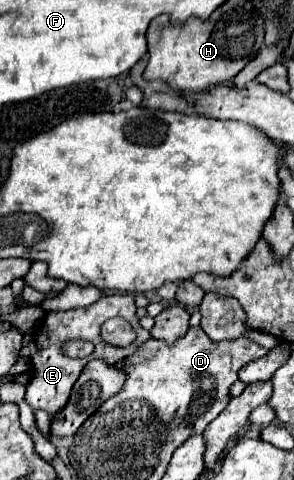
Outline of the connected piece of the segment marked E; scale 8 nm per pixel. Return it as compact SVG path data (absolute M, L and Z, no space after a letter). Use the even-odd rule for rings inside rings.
M114 294L114 296L102 296L100 300L96 300L92 306L88 308L78 308L78 310L66 310L66 312L48 312L36 332L36 346L38 346L38 352L30 358L30 364L32 364L32 378L30 378L30 384L26 388L26 400L30 402L30 406L36 410L36 408L44 408L50 416L56 414L56 410L60 410L60 406L64 406L64 402L68 402L68 396L70 396L70 390L74 386L74 382L78 380L82 368L86 366L88 358L80 358L80 360L74 360L74 358L68 358L62 354L60 346L64 340L74 340L74 338L82 338L82 340L92 340L92 344L96 346L94 352L88 356L88 358L96 358L96 356L106 356L106 362L108 364L118 364L122 362L124 358L128 358L128 354L134 354L136 348L142 346L144 340L150 340L150 332L144 330L136 318L136 304L134 304L134 296L130 294ZM114 316L124 316L128 318L128 322L132 325L132 328L136 330L136 340L126 346L126 348L118 348L118 346L112 346L108 342L104 342L100 338L100 326L114 318Z

